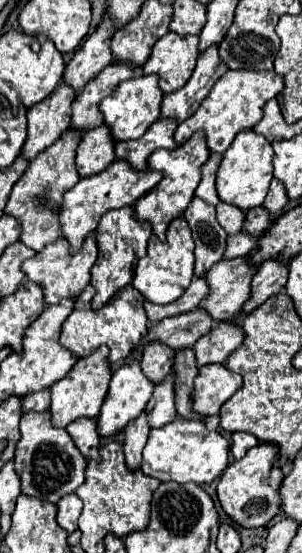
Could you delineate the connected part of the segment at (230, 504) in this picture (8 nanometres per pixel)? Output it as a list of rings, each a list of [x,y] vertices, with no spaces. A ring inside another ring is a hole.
[[[233,432],[231,452],[237,462],[229,464],[221,474],[217,484],[217,498],[223,512],[243,528],[265,526],[281,510],[279,486],[283,482],[283,472],[273,466],[277,460],[277,448],[273,444],[259,444],[257,438],[249,432]],[[247,452],[247,454],[245,454]],[[241,458],[241,460],[239,460]]]

